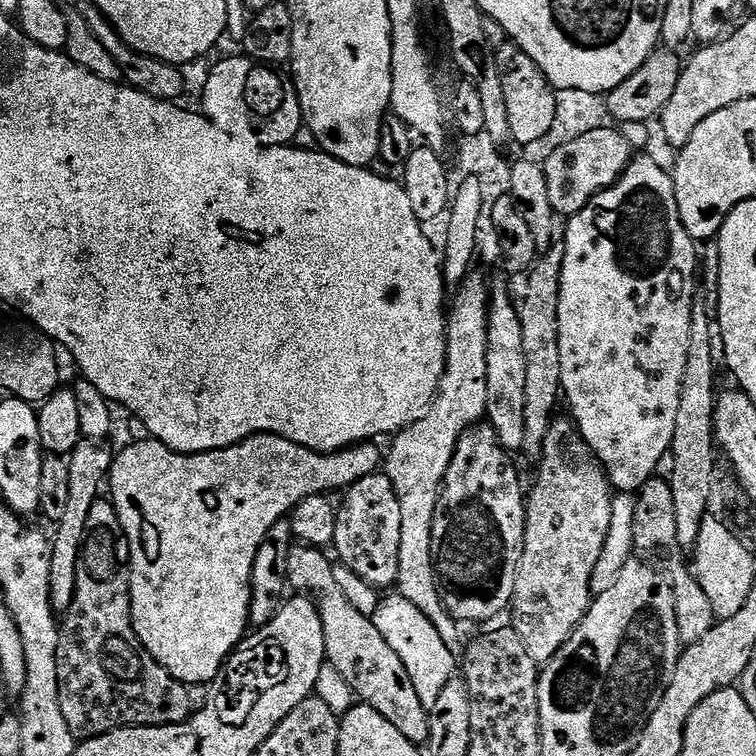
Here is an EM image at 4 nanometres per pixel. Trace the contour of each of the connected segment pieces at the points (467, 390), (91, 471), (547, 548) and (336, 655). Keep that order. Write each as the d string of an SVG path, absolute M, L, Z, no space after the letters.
M476 274L469 275L464 283L459 285L458 292L460 297L456 301L451 301L450 311L447 313L448 318L448 333L446 334L446 366L442 374L442 382L440 383L440 393L436 395L436 400L432 403L432 409L426 414L424 420L414 422L408 428L403 428L398 433L391 437L390 443L392 445L386 448L386 459L383 461L382 468L386 475L390 478L390 482L394 486L394 490L398 494L398 502L402 506L402 550L399 551L398 560L400 562L400 569L398 570L398 578L395 582L395 587L398 589L399 595L406 597L410 602L414 602L414 606L418 606L418 610L422 610L422 614L426 614L426 618L430 618L430 622L434 622L434 630L438 630L438 635L442 637L442 642L446 642L446 646L453 654L459 653L462 648L462 640L460 644L460 628L458 621L451 616L446 606L440 600L440 592L437 588L436 572L433 568L432 558L432 523L434 522L434 510L436 503L440 497L440 490L444 486L444 475L450 466L450 462L454 458L454 450L458 446L458 442L462 438L462 434L467 428L473 428L476 424L481 423L485 419L488 403L486 402L486 354L488 353L488 306L490 303L490 288L489 285L484 285L482 281L476 277Z
M81 439L80 445L67 457L68 460L68 501L60 512L60 525L56 528L56 536L51 537L52 557L50 558L50 602L52 610L57 614L68 611L72 600L76 597L76 579L78 578L78 554L84 541L86 518L90 518L90 510L94 502L101 499L100 487L105 487L112 470L113 449L104 448L103 443Z
M553 419L552 428L546 434L544 448L540 451L536 481L532 492L527 493L524 510L524 549L514 578L514 594L510 605L511 627L522 638L526 654L543 666L558 654L558 650L572 637L574 630L592 606L594 593L592 575L598 558L604 553L604 543L610 530L610 514L614 489L600 460L580 436L580 429L571 419Z
M303 542L293 543L290 558L286 558L286 574L293 589L303 590L316 601L316 609L322 618L324 631L324 654L329 665L336 667L336 672L357 692L363 703L370 705L390 726L402 730L406 738L417 746L428 739L429 709L422 706L402 658L390 650L390 642L382 638L378 626L374 626L371 615L363 612L350 597L344 593L332 564L323 556L319 547L312 547Z

